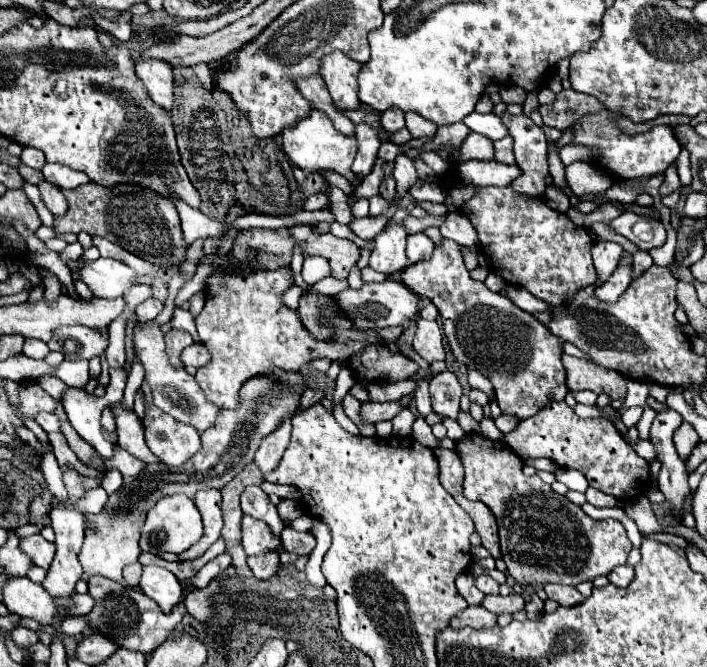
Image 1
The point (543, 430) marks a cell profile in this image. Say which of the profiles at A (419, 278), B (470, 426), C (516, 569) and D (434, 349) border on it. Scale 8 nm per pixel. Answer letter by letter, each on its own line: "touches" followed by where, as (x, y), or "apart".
A: touches (541, 409)
B: apart
C: touches (512, 449)
D: apart

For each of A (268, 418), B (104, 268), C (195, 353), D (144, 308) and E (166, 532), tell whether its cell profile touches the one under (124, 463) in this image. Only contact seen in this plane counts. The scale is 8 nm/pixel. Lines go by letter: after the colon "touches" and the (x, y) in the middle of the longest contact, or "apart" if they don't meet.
A: touches (138, 472)
B: apart
C: apart
D: apart
E: apart

